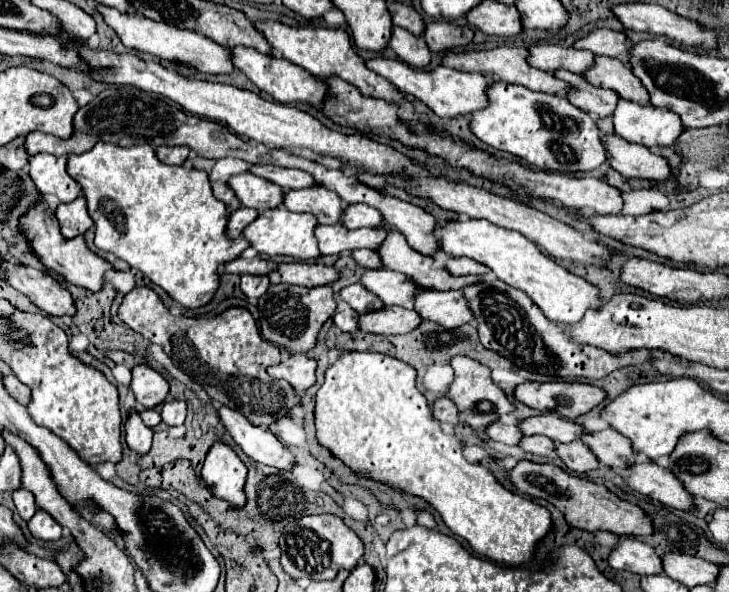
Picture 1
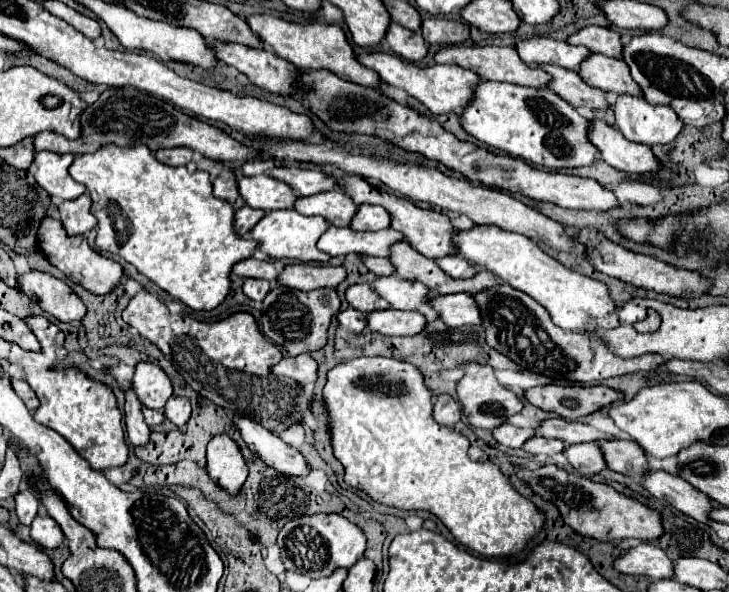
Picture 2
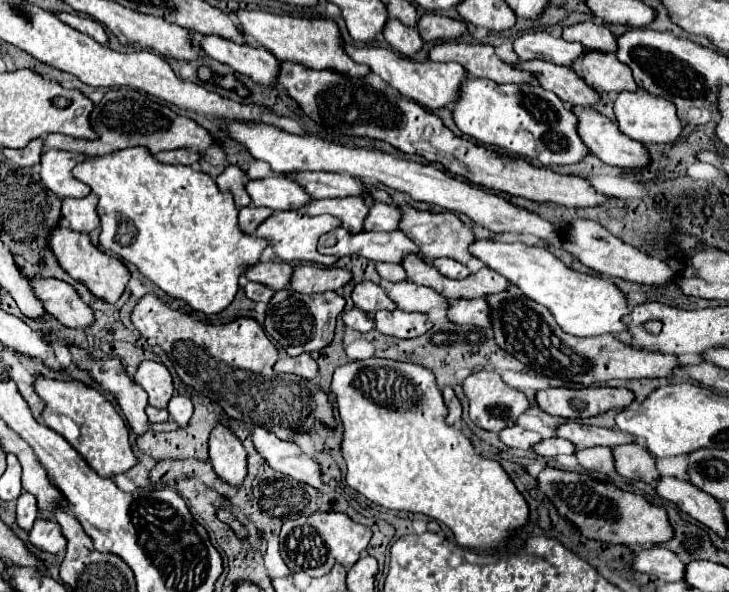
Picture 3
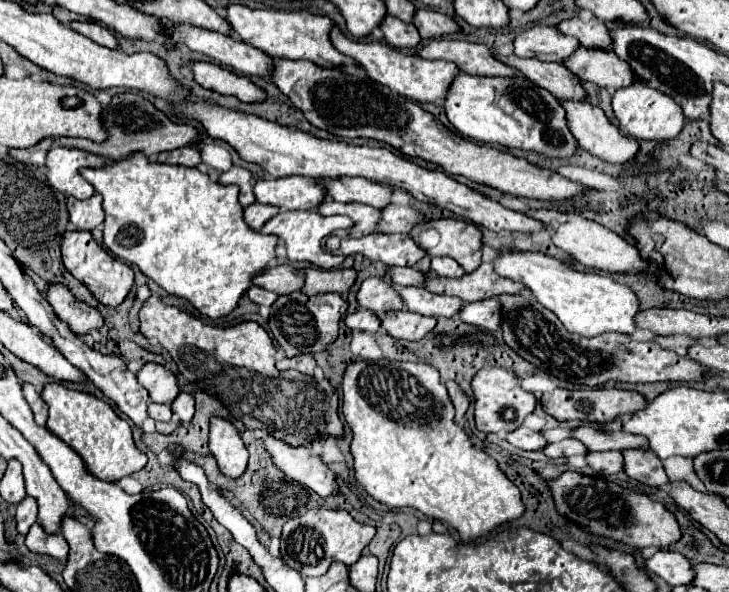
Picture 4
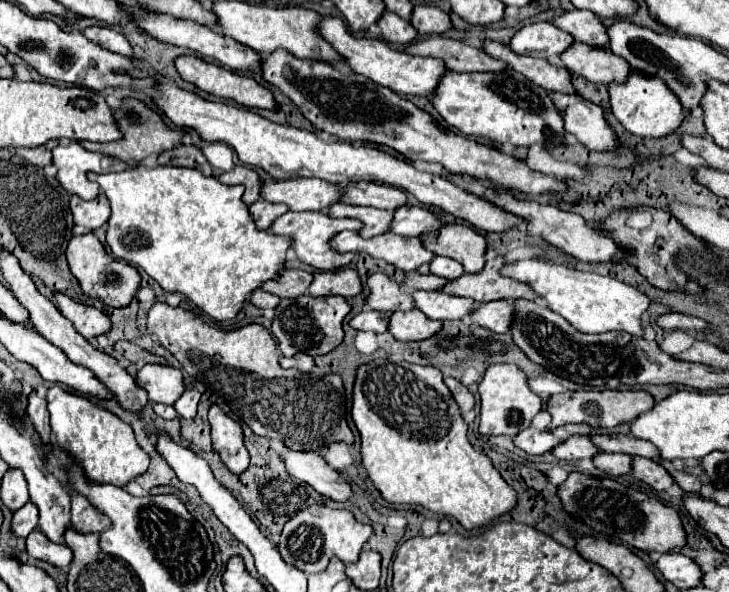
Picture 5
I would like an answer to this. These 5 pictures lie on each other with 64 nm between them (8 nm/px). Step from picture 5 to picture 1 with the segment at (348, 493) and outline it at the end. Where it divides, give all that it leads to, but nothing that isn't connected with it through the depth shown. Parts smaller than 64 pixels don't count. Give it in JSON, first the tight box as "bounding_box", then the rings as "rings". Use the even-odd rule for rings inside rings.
{"bounding_box":[218,406,296,470],"rings":[[[226,406],[218,408],[220,420],[226,426],[226,430],[232,434],[236,444],[242,446],[242,450],[256,462],[274,466],[278,470],[292,470],[296,460],[294,454],[266,428],[254,426],[248,422],[246,416],[242,416],[236,410],[230,410]]]}

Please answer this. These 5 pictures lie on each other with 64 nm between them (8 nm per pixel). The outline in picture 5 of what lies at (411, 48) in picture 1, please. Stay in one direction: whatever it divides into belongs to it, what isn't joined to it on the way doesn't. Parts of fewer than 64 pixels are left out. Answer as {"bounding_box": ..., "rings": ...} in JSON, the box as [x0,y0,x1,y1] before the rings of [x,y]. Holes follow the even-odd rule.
{"bounding_box":[376,12,418,44],"rings":[[[384,12],[378,22],[376,22],[382,30],[382,36],[386,42],[394,42],[394,44],[412,44],[418,36],[418,32],[414,30],[414,26],[410,24],[410,20],[404,20],[400,18],[398,14],[394,12]]]}

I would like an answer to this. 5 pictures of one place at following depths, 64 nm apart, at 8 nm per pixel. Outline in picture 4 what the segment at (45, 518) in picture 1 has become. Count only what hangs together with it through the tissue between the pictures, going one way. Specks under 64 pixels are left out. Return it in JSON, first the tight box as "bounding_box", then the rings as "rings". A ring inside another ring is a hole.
{"bounding_box":[26,524,68,562],"rings":[[[34,524],[26,534],[26,548],[36,554],[52,556],[60,562],[66,562],[68,558],[68,542],[60,534],[46,534],[38,524]]]}

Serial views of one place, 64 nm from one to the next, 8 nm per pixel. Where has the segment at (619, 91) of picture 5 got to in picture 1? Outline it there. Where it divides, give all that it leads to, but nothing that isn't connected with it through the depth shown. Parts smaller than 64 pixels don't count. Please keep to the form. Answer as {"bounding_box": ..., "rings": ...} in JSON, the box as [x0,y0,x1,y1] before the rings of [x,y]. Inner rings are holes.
{"bounding_box":[614,98,684,148],"rings":[[[624,98],[618,100],[614,110],[614,128],[624,140],[646,148],[670,146],[684,130],[678,114],[664,108],[642,106]]]}

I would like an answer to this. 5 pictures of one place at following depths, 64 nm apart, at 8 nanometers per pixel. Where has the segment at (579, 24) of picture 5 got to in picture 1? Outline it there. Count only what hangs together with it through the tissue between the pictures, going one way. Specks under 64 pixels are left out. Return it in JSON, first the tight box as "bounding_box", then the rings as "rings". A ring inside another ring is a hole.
{"bounding_box":[574,28,630,64],"rings":[[[596,28],[590,34],[586,34],[584,38],[578,38],[574,42],[574,48],[584,48],[590,50],[598,56],[610,56],[610,58],[618,58],[620,62],[628,64],[630,60],[630,52],[626,46],[626,34],[624,32],[614,32],[608,28]]]}

